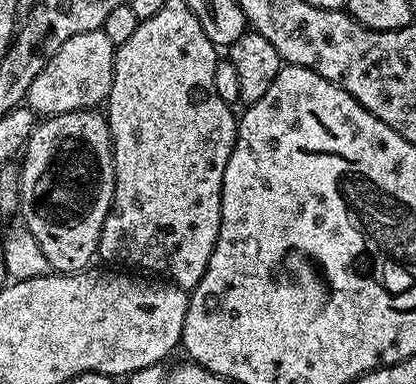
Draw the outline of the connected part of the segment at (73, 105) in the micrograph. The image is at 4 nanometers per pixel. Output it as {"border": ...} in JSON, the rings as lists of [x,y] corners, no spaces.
{"border":[[[103,29],[81,32],[81,36],[65,40],[65,44],[57,48],[54,56],[47,59],[33,84],[29,84],[26,105],[32,106],[39,116],[98,107],[106,99],[111,87],[115,48],[109,36],[105,36]]]}

